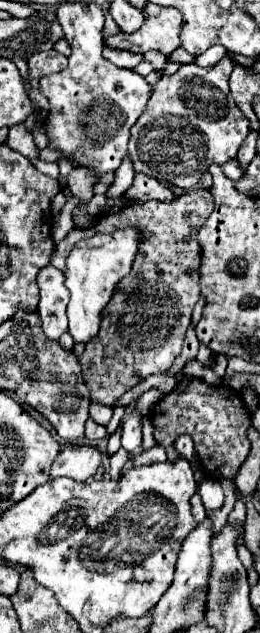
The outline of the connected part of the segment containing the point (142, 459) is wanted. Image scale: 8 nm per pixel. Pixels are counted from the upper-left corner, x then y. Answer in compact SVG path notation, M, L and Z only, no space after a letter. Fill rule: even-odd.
M155 446L151 450L145 450L141 454L137 454L133 458L133 466L149 466L149 464L157 464L157 462L165 462L167 456L165 456L165 450Z

